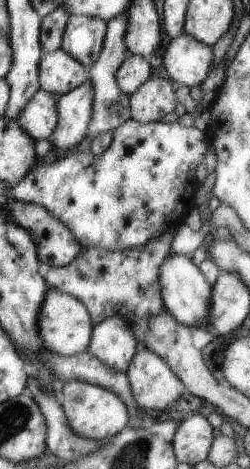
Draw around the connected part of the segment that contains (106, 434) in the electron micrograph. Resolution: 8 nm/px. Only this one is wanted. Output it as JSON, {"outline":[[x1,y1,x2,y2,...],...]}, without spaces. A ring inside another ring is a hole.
{"outline":[[80,381,65,382,59,386,58,401,71,431,80,438,105,440,128,427,128,411,125,404,106,389]]}

